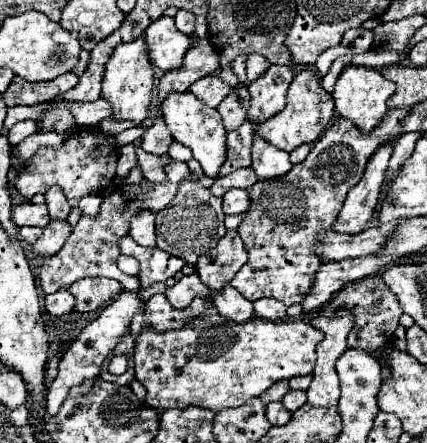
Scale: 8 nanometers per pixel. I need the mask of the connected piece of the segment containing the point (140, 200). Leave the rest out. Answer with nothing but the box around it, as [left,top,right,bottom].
[40,160,218,293]

